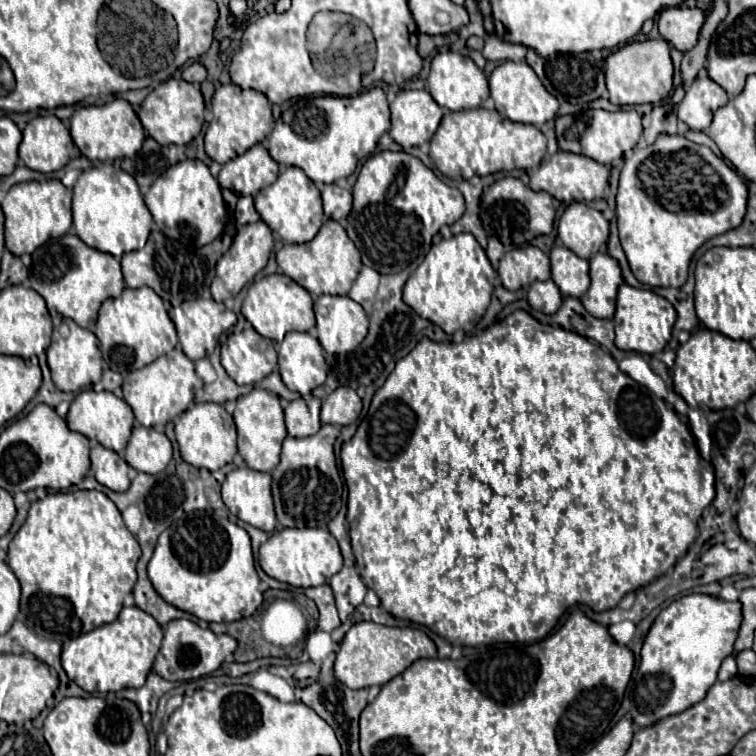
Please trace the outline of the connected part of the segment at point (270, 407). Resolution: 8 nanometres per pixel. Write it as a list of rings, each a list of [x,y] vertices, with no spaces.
[[[255,388],[251,394],[237,398],[237,408],[233,412],[233,420],[235,420],[237,432],[239,432],[239,440],[237,440],[239,454],[243,456],[245,464],[259,472],[271,472],[279,464],[281,442],[287,436],[279,396],[275,396],[267,390]]]

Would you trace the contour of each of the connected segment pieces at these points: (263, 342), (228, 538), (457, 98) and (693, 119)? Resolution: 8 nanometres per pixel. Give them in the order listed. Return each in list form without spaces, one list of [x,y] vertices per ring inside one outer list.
[[[245,322],[239,332],[235,326],[227,340],[221,344],[221,364],[237,384],[257,384],[277,368],[277,352],[271,340],[259,336],[255,328],[249,322]]]
[[[193,512],[173,522],[159,536],[147,570],[155,592],[167,604],[175,604],[175,608],[205,622],[241,620],[263,602],[249,534],[217,514]]]
[[[439,52],[431,62],[431,72],[427,78],[427,90],[439,106],[449,110],[469,110],[479,108],[483,100],[489,98],[489,86],[483,72],[475,66],[469,56],[457,52]]]
[[[697,78],[679,104],[679,120],[691,130],[705,130],[711,124],[713,112],[727,104],[727,92],[711,78]]]

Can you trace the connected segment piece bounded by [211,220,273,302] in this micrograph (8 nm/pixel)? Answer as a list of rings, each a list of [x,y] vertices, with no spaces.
[[[259,220],[255,224],[239,226],[231,248],[217,262],[217,274],[215,274],[215,280],[213,280],[213,286],[211,286],[213,298],[217,302],[223,302],[225,298],[235,298],[241,292],[241,288],[247,282],[251,282],[251,278],[255,278],[257,272],[261,272],[265,268],[265,264],[271,256],[271,250],[273,250],[273,234],[263,220]]]

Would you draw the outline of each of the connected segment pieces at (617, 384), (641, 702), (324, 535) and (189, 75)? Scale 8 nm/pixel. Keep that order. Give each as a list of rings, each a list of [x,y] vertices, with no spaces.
[[[515,310],[513,314],[509,314],[505,320],[493,324],[491,328],[483,331],[483,334],[473,335],[459,344],[453,342],[431,342],[427,338],[423,338],[403,360],[399,360],[399,364],[395,366],[395,370],[391,372],[391,376],[385,380],[385,384],[375,392],[367,418],[359,424],[355,436],[343,444],[341,448],[341,466],[345,483],[349,488],[349,498],[347,498],[347,515],[346,520],[349,522],[349,533],[351,546],[355,556],[356,565],[361,572],[363,583],[377,592],[381,606],[385,610],[389,610],[395,618],[401,620],[411,620],[415,624],[427,626],[429,630],[437,632],[439,636],[443,636],[445,640],[449,640],[455,646],[479,646],[479,644],[493,644],[493,642],[535,642],[535,640],[543,640],[559,622],[563,610],[567,606],[573,604],[587,604],[591,610],[595,612],[603,612],[609,608],[615,608],[617,602],[633,590],[639,590],[643,586],[647,586],[649,582],[653,582],[655,578],[663,576],[679,558],[685,556],[687,546],[695,540],[697,536],[697,520],[701,518],[701,512],[711,504],[711,500],[715,498],[715,484],[713,484],[713,468],[709,462],[705,462],[699,456],[695,438],[691,434],[691,430],[679,420],[679,416],[675,414],[675,410],[667,408],[665,402],[661,398],[657,398],[655,394],[651,394],[647,388],[643,388],[641,384],[637,384],[635,380],[631,380],[625,372],[621,372],[617,368],[617,362],[601,350],[601,346],[593,344],[591,340],[563,330],[563,328],[553,328],[547,324],[537,322],[533,316],[529,316],[525,310]]]
[[[687,594],[671,602],[667,608],[663,608],[643,640],[641,664],[637,668],[635,678],[629,684],[631,700],[635,706],[629,710],[633,722],[639,728],[643,728],[643,726],[653,724],[659,718],[679,714],[687,710],[689,706],[697,704],[699,700],[703,700],[711,684],[717,682],[717,672],[721,668],[721,662],[735,652],[735,636],[739,636],[741,622],[743,622],[743,612],[741,612],[739,600],[729,602],[711,594]]]
[[[283,528],[277,530],[265,544],[259,548],[259,566],[263,572],[279,582],[311,588],[325,584],[333,574],[337,574],[343,566],[343,558],[339,552],[337,540],[325,528]]]
[[[193,62],[193,64],[183,68],[183,78],[191,84],[201,84],[207,78],[207,70],[201,62]]]

